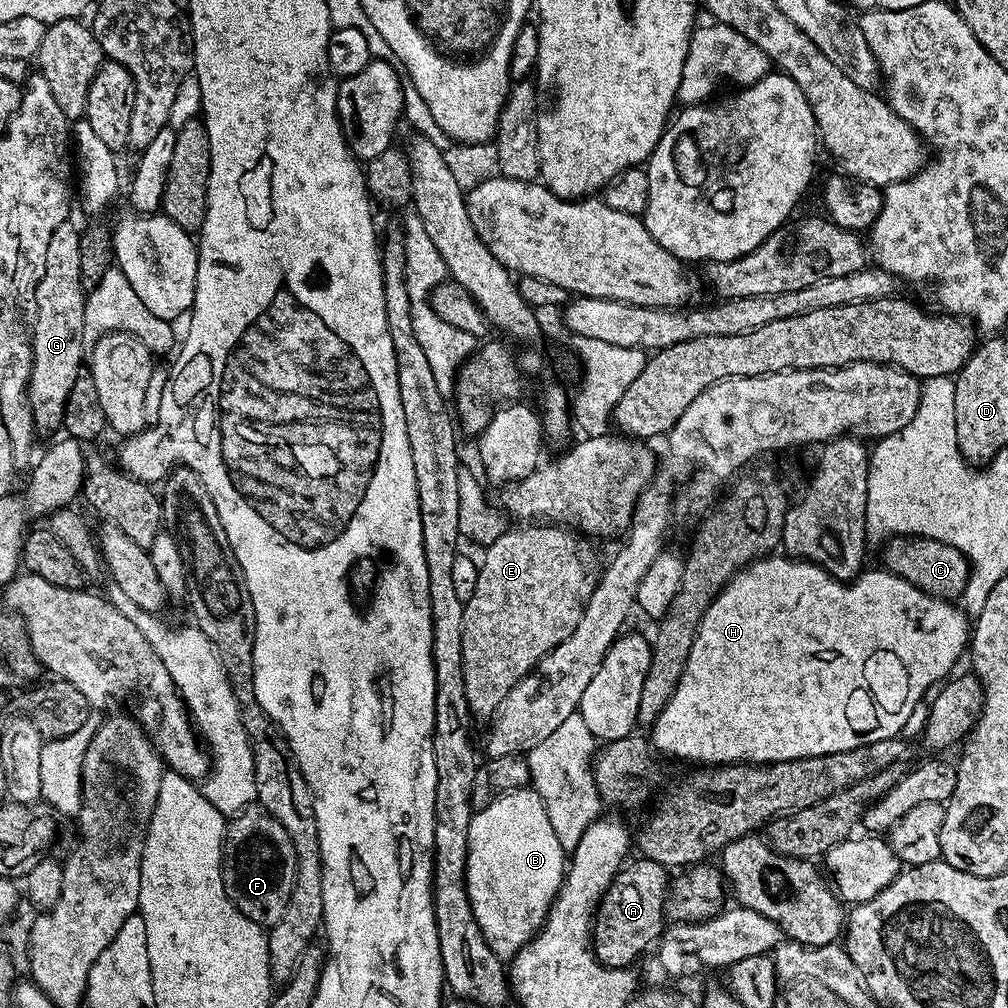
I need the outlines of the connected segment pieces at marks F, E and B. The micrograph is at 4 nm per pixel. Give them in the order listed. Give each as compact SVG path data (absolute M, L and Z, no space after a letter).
M249 806L243 808L241 812L235 813L227 821L224 830L224 889L226 894L231 898L234 905L240 913L246 918L250 918L255 924L261 926L271 926L276 924L282 918L282 914L286 914L286 902L290 902L290 890L294 890L294 878L296 877L296 855L294 854L294 842L290 842L290 834L286 834L286 830L282 826L282 822L278 822L271 816L266 809L259 806Z
M564 526L509 527L492 544L483 549L484 561L479 561L478 583L474 594L464 602L462 630L462 671L466 674L466 702L470 702L473 717L491 717L514 686L540 663L558 642L574 634L578 618L594 594L602 571L596 552L583 540L583 535Z
M531 786L505 792L497 796L486 810L475 813L470 822L468 843L468 893L474 910L474 918L494 954L505 962L511 962L536 933L544 926L548 911L556 901L560 883L566 871L566 851L558 842L550 826L549 815L542 798Z

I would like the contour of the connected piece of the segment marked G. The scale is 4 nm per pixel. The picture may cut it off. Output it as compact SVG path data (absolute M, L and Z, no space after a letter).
M65 222L50 234L50 242L46 246L46 270L42 270L42 282L38 282L38 310L36 311L36 321L34 322L34 334L32 335L32 369L30 370L30 382L28 383L28 405L34 414L34 422L41 433L52 432L55 428L59 429L64 422L64 411L66 410L66 398L70 398L70 390L74 387L74 382L82 374L80 363L86 360L86 337L84 335L84 301L86 299L86 290L82 286L82 254L80 253L80 233L79 227L75 228L72 222Z

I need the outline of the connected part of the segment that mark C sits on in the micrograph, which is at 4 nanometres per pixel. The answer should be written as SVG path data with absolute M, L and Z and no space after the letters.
M893 536L883 548L883 567L895 576L901 576L906 582L918 586L918 590L937 596L940 600L956 602L963 597L970 565L962 550L925 536Z

